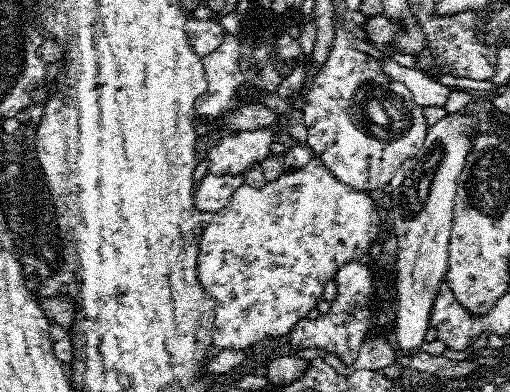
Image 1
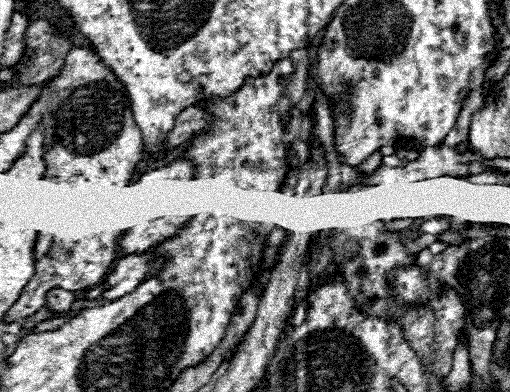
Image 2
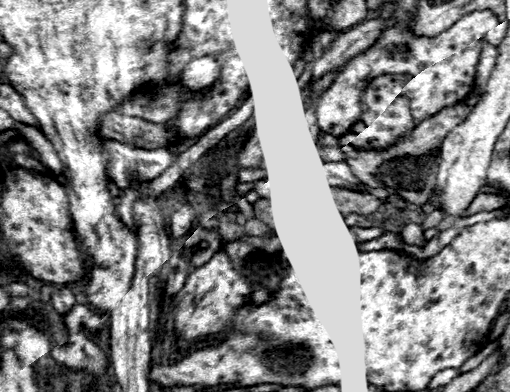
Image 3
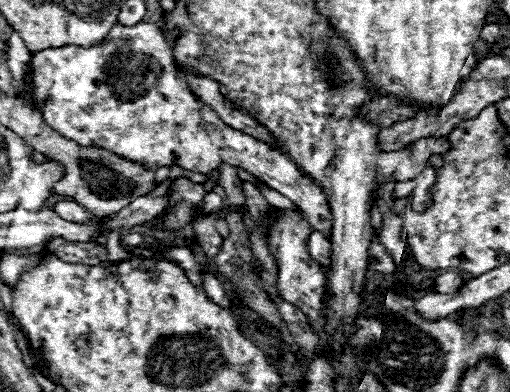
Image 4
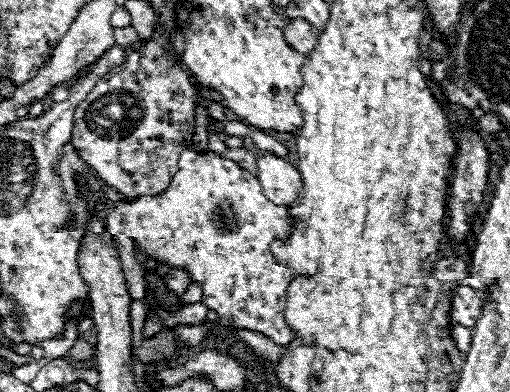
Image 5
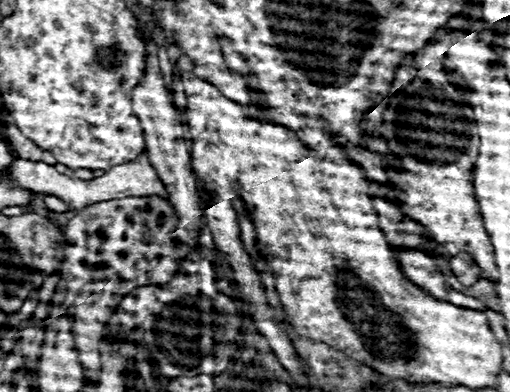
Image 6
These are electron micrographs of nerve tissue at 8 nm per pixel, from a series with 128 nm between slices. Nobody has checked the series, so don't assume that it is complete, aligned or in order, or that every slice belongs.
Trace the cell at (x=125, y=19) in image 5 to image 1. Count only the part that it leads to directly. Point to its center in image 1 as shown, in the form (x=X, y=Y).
(x=370, y=6)

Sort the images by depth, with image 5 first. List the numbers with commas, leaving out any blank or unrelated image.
5, 1, 3, 4, 2, 6

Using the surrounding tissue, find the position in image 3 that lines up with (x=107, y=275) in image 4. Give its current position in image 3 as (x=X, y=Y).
(x=415, y=260)

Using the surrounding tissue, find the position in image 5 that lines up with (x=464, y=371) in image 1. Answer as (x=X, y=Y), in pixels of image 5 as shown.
(x=58, y=372)

